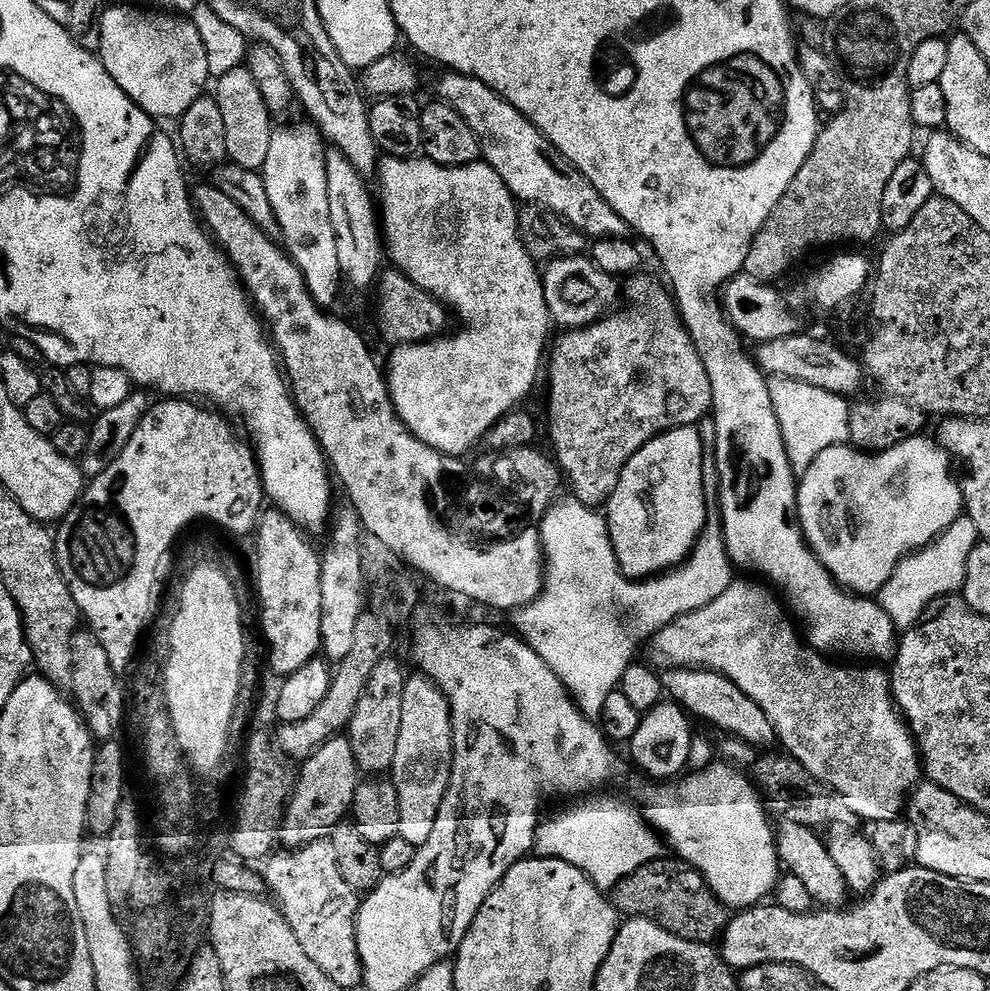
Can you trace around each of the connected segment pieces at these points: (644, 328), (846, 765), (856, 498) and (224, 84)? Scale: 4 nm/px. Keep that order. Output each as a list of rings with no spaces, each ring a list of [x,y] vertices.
[[[633,275],[625,288],[623,285],[622,296],[628,299],[628,308],[621,307],[588,328],[565,331],[556,349],[555,344],[551,349],[546,364],[548,436],[556,451],[554,460],[563,472],[567,487],[572,487],[571,495],[587,508],[600,510],[607,505],[626,462],[646,442],[670,428],[699,425],[712,411],[710,378],[673,293],[663,283],[660,285],[644,275]]]
[[[733,579],[721,596],[698,610],[682,614],[661,628],[651,637],[653,650],[662,659],[669,660],[669,665],[702,668],[730,678],[742,694],[762,706],[766,718],[770,718],[774,726],[777,741],[781,745],[784,743],[783,751],[793,756],[815,780],[829,784],[834,791],[844,795],[845,801],[861,804],[869,821],[897,819],[921,779],[922,757],[912,729],[900,715],[892,698],[889,673],[885,669],[883,672],[880,666],[860,669],[851,668],[848,662],[827,664],[821,653],[802,643],[797,625],[790,619],[785,605],[777,599],[773,589],[755,579],[744,579],[748,580]]]
[[[912,434],[905,438],[898,446],[875,454],[861,452],[851,446],[827,448],[822,454],[818,454],[814,458],[811,466],[803,469],[796,489],[796,515],[800,521],[800,528],[804,532],[804,539],[812,547],[812,553],[819,558],[822,566],[826,566],[826,570],[833,576],[841,588],[853,594],[859,594],[864,598],[875,597],[882,591],[886,582],[892,577],[894,570],[900,565],[901,560],[905,556],[915,553],[927,544],[931,544],[955,520],[961,519],[964,512],[964,493],[958,480],[952,477],[952,464],[948,461],[947,454],[944,453],[947,451],[935,439],[932,439],[933,441],[927,440],[926,437],[927,435],[924,434]]]
[[[239,66],[221,76],[214,84],[214,97],[222,112],[225,127],[225,146],[227,159],[246,170],[260,172],[266,162],[266,153],[270,151],[270,138],[274,131],[273,115],[268,111],[262,94],[248,72],[247,67]]]

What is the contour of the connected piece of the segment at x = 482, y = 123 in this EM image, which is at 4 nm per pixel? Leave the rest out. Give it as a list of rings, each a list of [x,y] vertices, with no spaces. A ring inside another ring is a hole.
[[[451,70],[443,74],[445,76],[436,84],[436,92],[440,95],[437,97],[451,106],[466,122],[466,126],[470,126],[470,130],[474,130],[474,134],[480,139],[483,163],[489,164],[502,178],[502,182],[506,182],[517,201],[537,209],[545,208],[546,211],[561,216],[582,235],[592,236],[593,241],[629,235],[628,223],[513,104],[503,100],[478,78],[463,76],[461,72]]]

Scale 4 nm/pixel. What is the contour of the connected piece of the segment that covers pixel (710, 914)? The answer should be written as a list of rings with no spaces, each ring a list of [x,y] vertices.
[[[657,862],[638,869],[611,889],[610,899],[624,918],[652,920],[683,940],[695,944],[712,944],[723,933],[730,919],[729,909],[712,893],[704,875],[691,864]]]

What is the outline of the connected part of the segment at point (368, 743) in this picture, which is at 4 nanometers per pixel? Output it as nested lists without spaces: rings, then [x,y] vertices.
[[[383,658],[374,666],[346,729],[346,739],[352,743],[356,765],[364,774],[387,773],[394,762],[394,750],[398,748],[398,726],[402,724],[402,694],[406,671],[394,659]]]

